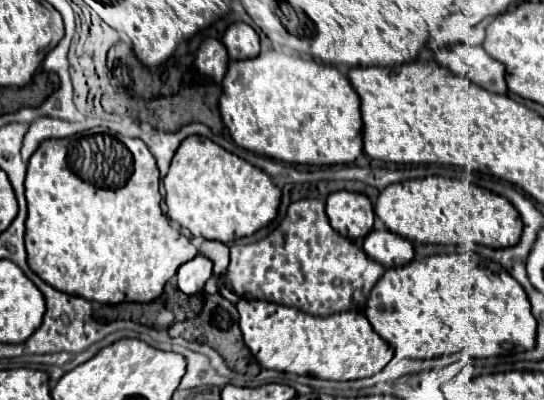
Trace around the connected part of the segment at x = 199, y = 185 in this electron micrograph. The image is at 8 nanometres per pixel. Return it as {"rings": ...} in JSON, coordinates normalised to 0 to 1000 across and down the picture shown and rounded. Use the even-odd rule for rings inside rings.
{"rings":[[[344,340],[333,355],[300,445],[300,465],[311,545],[355,590],[403,605],[425,605],[491,565],[509,540],[517,500],[517,475],[483,425],[373,340]]]}

